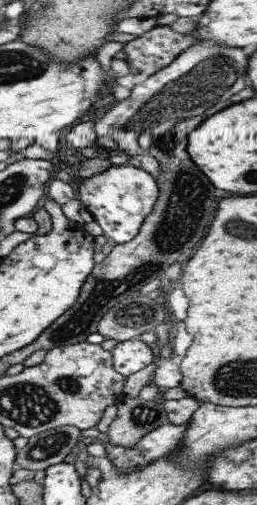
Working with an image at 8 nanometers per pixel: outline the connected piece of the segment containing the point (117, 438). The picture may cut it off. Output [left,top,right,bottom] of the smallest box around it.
[105,396,167,448]

